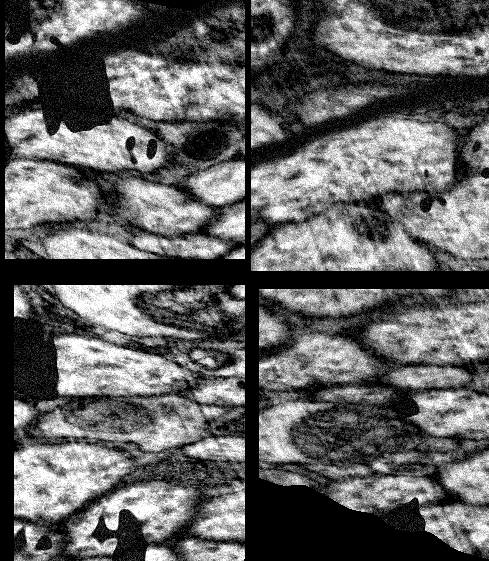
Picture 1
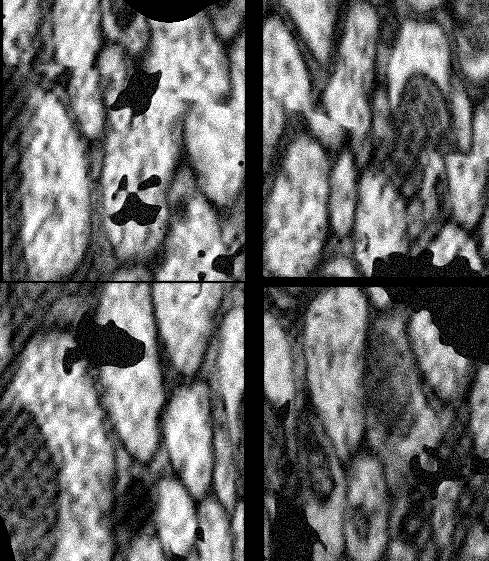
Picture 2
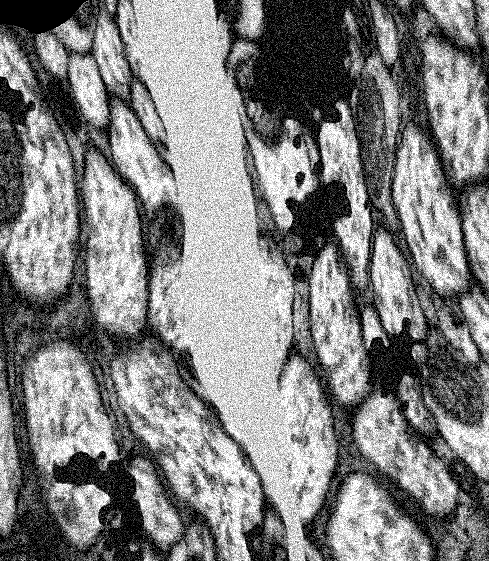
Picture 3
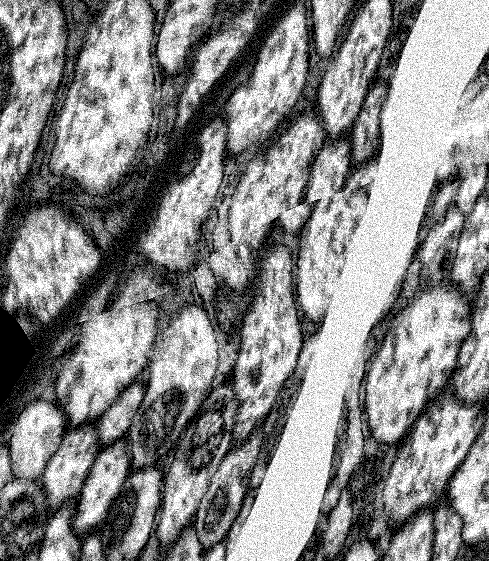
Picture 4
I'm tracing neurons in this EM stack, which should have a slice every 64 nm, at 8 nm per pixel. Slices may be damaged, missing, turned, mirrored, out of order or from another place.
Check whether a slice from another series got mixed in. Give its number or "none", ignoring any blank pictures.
none

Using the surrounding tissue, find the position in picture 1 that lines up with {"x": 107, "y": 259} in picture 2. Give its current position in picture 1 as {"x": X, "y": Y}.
{"x": 452, "y": 119}

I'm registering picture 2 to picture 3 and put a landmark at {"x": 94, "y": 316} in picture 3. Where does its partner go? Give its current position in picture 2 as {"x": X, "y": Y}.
{"x": 96, "y": 292}

